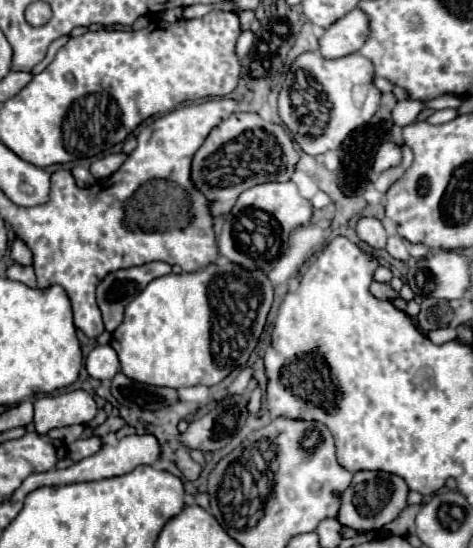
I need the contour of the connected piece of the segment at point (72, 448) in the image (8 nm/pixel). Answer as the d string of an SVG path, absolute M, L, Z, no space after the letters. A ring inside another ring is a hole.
M91 436L87 440L75 440L73 444L69 444L69 452L67 452L67 458L71 462L79 462L91 454L95 454L97 450L101 448L101 440L97 436Z

